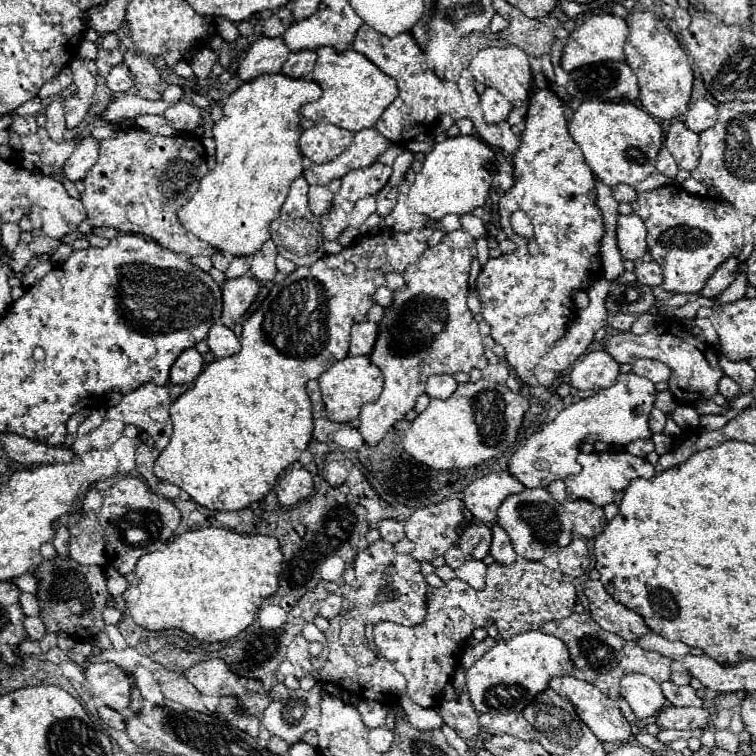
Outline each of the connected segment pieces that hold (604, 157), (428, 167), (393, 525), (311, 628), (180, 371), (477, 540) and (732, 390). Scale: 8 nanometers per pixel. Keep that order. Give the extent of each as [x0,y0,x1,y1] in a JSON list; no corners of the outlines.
[[569,101,663,185],[407,135,494,221],[377,519,405,543],[301,623,327,647],[171,347,203,383],[445,523,491,569],[719,377,741,401]]

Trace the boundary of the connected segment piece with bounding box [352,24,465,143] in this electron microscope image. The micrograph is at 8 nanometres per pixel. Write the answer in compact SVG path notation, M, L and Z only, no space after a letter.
M363 24L352 43L352 48L365 55L383 73L393 77L399 85L399 93L395 101L383 111L383 115L377 119L375 129L391 143L399 141L411 141L419 133L423 133L425 125L433 123L439 115L451 115L455 121L459 121L465 115L465 107L461 101L461 93L455 83L445 81L437 77L427 65L425 65L425 51L421 45L413 39L411 33L399 33L397 37L385 37Z

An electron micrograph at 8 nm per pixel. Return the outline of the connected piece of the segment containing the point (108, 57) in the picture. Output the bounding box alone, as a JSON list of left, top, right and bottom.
[95,49,123,77]

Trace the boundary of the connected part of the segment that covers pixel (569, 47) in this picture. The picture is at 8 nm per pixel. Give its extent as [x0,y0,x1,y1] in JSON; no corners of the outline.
[561,13,627,71]

